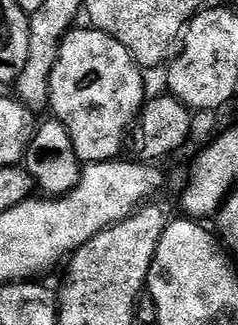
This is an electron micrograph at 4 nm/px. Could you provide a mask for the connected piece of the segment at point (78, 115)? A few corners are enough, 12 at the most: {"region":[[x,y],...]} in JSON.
{"region":[[75,26],[52,66],[53,119],[83,165],[117,160],[148,100],[143,69]]}

